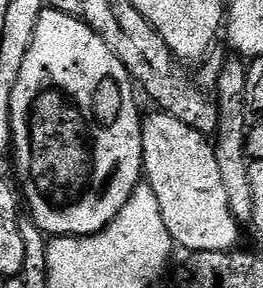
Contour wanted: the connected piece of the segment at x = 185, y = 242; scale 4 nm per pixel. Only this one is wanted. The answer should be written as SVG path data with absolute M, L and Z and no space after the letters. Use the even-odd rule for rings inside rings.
M158 110L152 111L152 116L144 115L143 121L143 176L145 182L153 190L153 194L157 194L157 202L161 206L161 218L165 218L165 230L169 230L172 241L176 245L179 244L183 248L188 248L188 253L196 252L230 252L238 249L239 244L239 228L240 221L236 220L233 210L229 210L229 194L225 194L225 182L221 182L221 170L217 166L217 154L215 153L215 145L202 132L193 130L189 126L185 126L185 122L177 122L177 118L173 118L168 112Z

